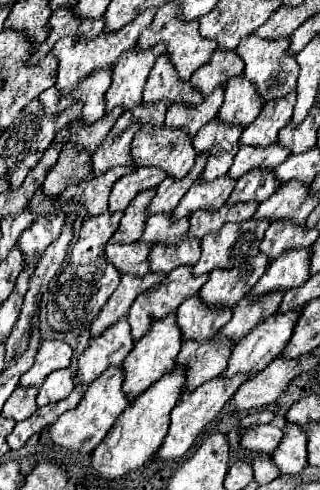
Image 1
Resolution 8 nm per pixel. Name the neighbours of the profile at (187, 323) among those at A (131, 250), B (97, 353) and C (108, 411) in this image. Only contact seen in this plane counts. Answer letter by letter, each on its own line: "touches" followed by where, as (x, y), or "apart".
A: apart
B: apart
C: apart

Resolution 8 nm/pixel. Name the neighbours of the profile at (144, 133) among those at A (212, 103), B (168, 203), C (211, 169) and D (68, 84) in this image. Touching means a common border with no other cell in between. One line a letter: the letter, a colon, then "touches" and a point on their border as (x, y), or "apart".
A: touches (178, 129)
B: touches (186, 173)
C: touches (193, 147)
D: apart

